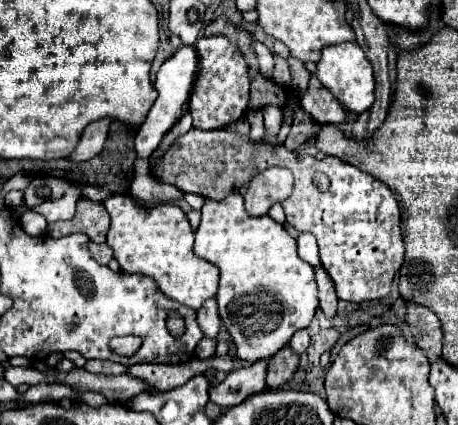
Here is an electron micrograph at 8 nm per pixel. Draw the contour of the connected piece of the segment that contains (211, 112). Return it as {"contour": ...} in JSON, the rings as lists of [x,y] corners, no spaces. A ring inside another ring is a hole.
{"contour":[[[201,36],[195,44],[199,66],[189,98],[193,126],[201,130],[219,130],[243,118],[249,102],[249,70],[243,54],[227,36]]]}

